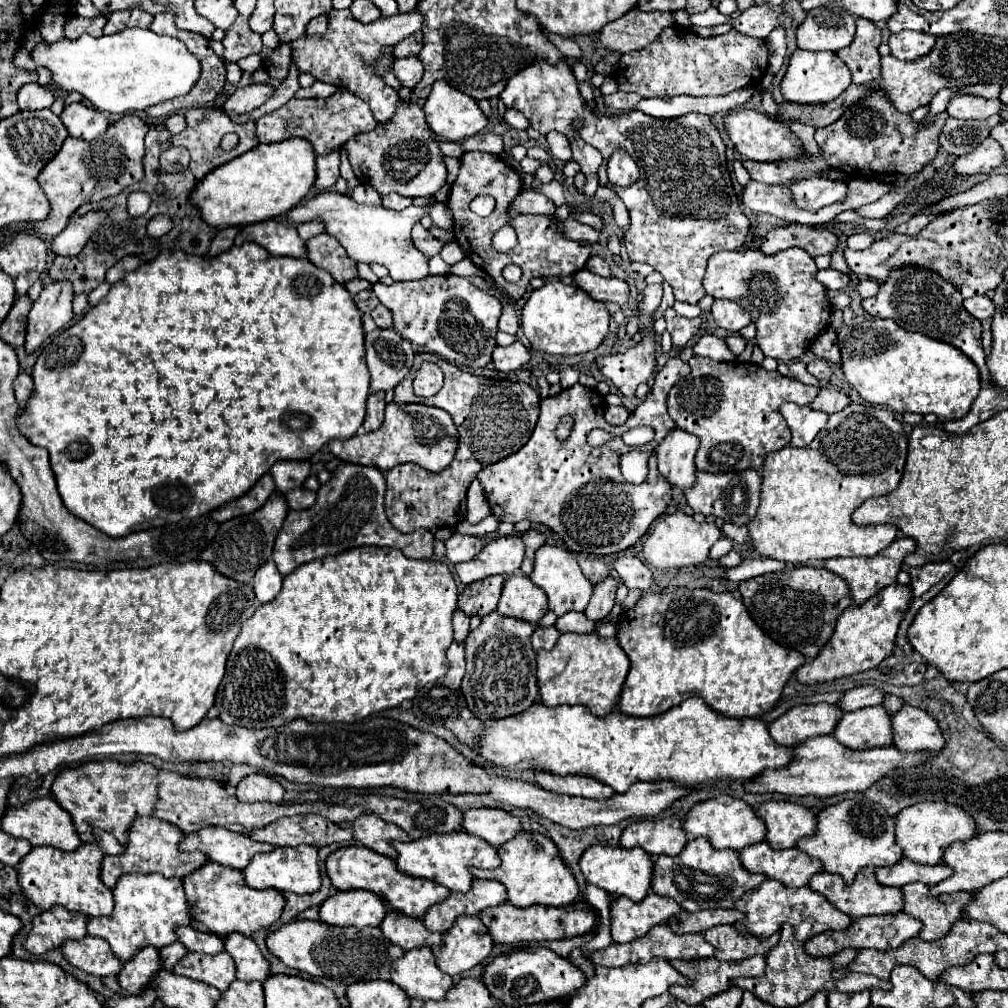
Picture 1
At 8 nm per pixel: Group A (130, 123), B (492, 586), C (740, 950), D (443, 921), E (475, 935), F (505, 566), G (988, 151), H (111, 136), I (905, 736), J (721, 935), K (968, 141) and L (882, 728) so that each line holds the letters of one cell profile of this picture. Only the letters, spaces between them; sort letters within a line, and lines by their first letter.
A H
B
C J
D
E
F
G
I
K
L

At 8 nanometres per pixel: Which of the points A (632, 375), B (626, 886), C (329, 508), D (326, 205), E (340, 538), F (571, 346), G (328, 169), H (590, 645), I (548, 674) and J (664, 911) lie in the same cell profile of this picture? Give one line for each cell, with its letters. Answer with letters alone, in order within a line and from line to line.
A
B
C E
D
F
G
H I
J

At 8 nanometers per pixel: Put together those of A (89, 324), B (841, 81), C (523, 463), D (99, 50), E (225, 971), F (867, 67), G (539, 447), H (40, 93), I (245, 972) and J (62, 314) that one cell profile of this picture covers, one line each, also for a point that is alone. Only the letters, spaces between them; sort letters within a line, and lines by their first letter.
A
B
C G
D
E
F
H
I
J

